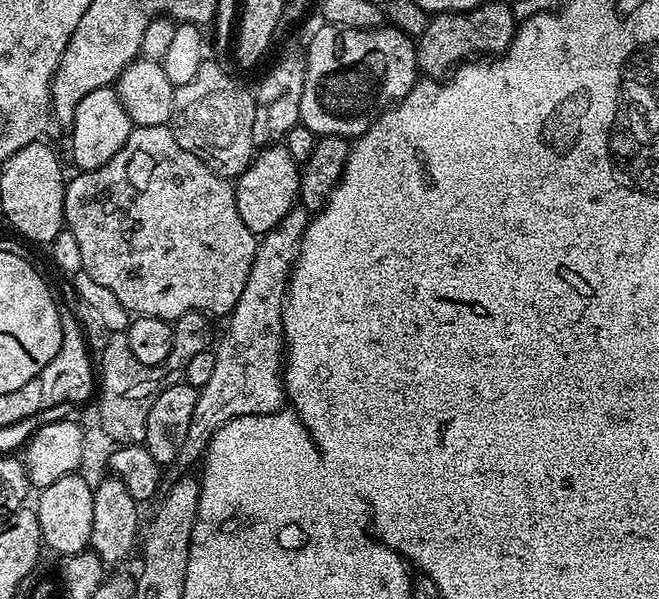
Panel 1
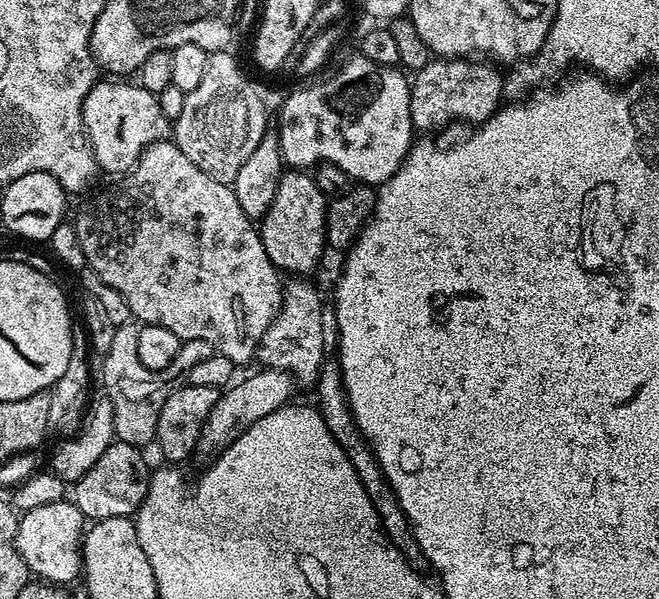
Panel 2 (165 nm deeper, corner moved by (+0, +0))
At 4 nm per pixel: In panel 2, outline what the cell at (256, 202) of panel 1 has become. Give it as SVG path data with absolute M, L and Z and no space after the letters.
M288 170L281 175L278 194L274 194L270 210L266 210L263 220L258 224L262 246L266 246L266 254L270 254L270 262L274 262L277 270L300 278L312 274L308 272L319 266L320 259L326 253L324 227L327 213L328 200L307 171Z

